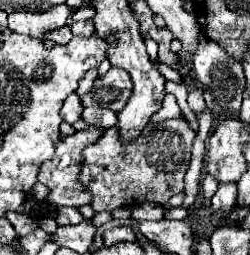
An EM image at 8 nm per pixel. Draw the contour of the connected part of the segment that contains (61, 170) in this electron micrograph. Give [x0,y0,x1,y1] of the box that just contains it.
[38,126,104,210]

